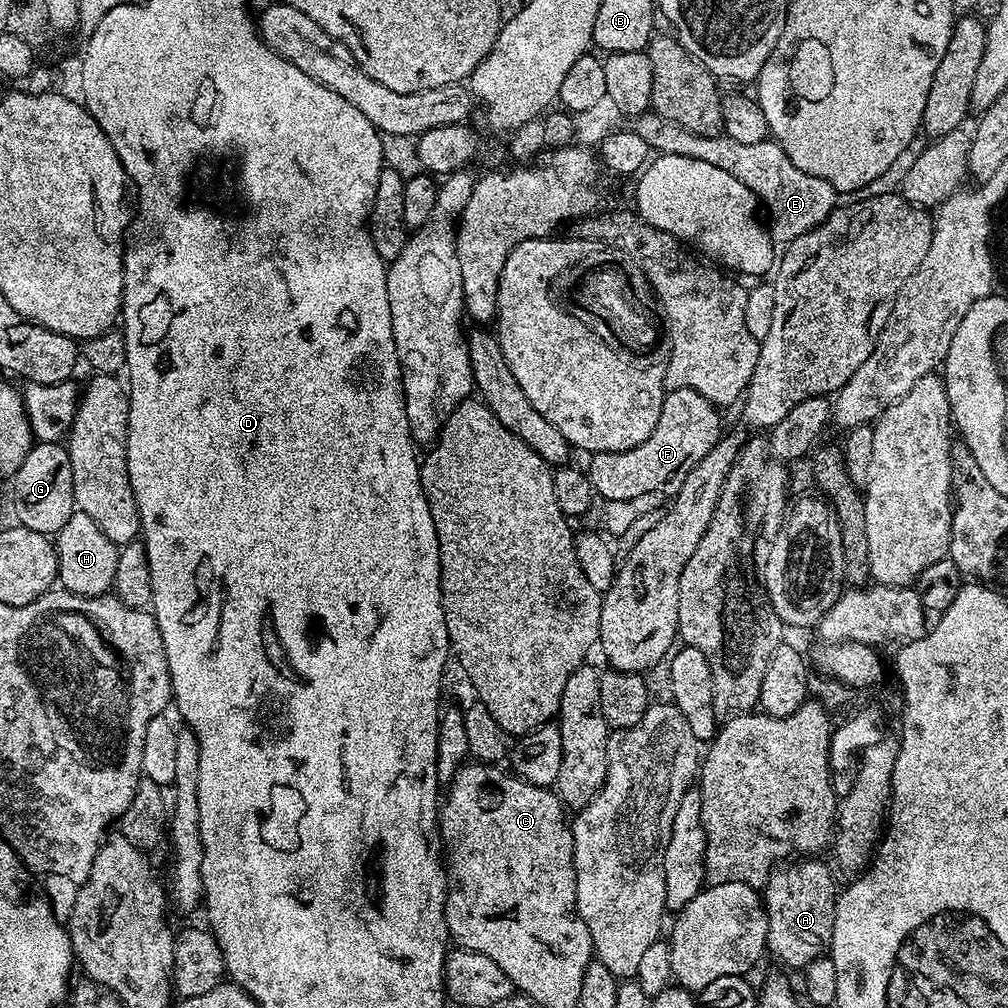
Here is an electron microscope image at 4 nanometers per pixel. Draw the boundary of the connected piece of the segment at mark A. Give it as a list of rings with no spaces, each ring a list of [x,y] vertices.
[[[800,858],[777,867],[762,889],[768,915],[767,955],[785,964],[780,965],[785,969],[797,970],[825,955],[832,942],[837,895],[838,888],[832,885],[832,876],[820,858]]]

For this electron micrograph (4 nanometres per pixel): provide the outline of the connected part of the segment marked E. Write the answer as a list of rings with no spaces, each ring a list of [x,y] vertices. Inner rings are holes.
[[[655,110],[643,112],[641,116],[631,117],[630,131],[638,134],[646,142],[653,153],[666,155],[686,155],[701,159],[712,166],[734,175],[747,189],[766,204],[770,216],[768,229],[773,243],[787,244],[796,237],[816,228],[838,206],[836,188],[830,186],[825,179],[814,178],[799,170],[780,144],[773,140],[760,143],[742,143],[738,139],[723,134],[719,136],[703,136],[686,130],[686,126],[678,126],[678,122],[670,122],[670,118],[660,116]]]

